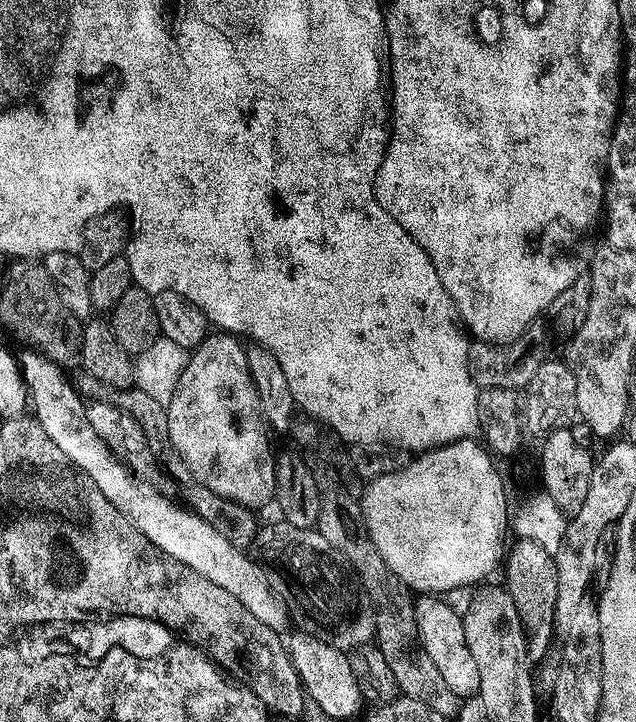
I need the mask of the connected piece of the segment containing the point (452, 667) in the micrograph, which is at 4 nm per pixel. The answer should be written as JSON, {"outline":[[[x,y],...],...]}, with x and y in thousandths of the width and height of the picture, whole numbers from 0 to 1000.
{"outline":[[[686,823],[656,824],[653,842],[659,891],[697,935],[697,943],[719,964],[747,965],[755,956],[752,921],[745,917],[745,906],[739,906],[739,895],[733,895],[733,873],[725,849],[712,845],[703,830]]]}

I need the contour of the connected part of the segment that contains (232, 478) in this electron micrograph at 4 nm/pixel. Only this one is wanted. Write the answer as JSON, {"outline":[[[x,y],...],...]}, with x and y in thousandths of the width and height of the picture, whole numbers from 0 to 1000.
{"outline":[[[351,457],[327,464],[294,494],[278,537],[261,564],[270,616],[302,652],[305,663],[336,679],[336,684],[349,684],[349,690],[362,690],[403,706],[407,698],[420,693],[423,697],[432,688],[436,633],[428,632],[428,615],[421,611],[425,598],[409,575],[403,532],[390,511],[390,489],[385,478],[376,475],[382,476],[369,464]]]}

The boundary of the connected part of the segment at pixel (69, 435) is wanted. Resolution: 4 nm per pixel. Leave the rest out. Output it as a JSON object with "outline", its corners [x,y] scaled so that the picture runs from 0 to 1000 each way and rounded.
{"outline":[[[50,482],[30,489],[28,503],[47,550],[49,575],[66,590],[66,596],[72,596],[72,602],[85,611],[85,618],[91,618],[91,623],[104,629],[118,648],[129,650],[142,661],[148,673],[154,673],[154,679],[167,684],[170,694],[244,759],[299,784],[311,795],[318,795],[318,801],[336,806],[336,812],[349,812],[355,823],[368,823],[368,828],[374,828],[374,834],[381,834],[381,839],[387,839],[387,845],[393,845],[393,850],[399,850],[399,856],[406,856],[412,867],[425,867],[425,873],[437,877],[454,874],[453,846],[428,821],[418,795],[404,777],[388,763],[368,758],[360,748],[349,745],[349,740],[343,740],[343,734],[336,734],[336,729],[308,713],[307,708],[285,701],[275,691],[263,693],[247,672],[231,670],[209,657],[201,644],[171,623],[167,612],[160,612],[160,607],[148,601],[148,590],[135,584],[134,555],[116,536],[115,528],[112,532],[105,526],[93,503]]]}

